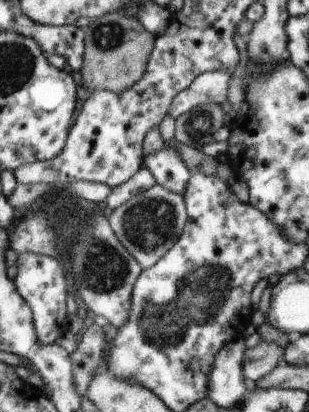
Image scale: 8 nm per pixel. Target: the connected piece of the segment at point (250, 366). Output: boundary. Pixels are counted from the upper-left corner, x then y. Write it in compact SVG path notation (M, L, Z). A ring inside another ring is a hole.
M260 341L256 346L245 349L243 353L243 377L248 383L253 383L270 374L282 359L283 348L276 344Z

